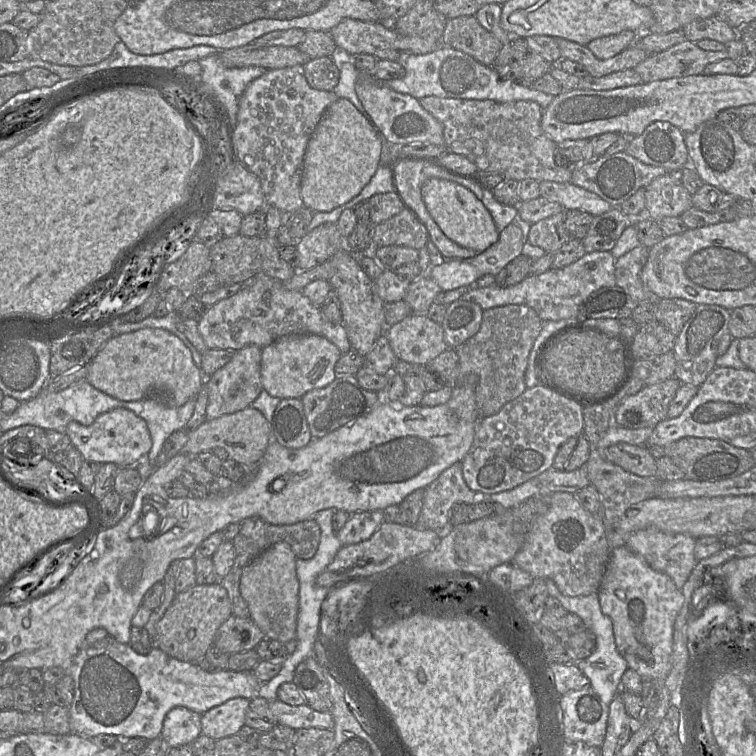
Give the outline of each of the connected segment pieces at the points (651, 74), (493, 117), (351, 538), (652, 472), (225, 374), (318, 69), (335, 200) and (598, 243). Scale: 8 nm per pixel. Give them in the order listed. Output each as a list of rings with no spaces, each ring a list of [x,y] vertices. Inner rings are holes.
[[[684,40],[667,50],[649,55],[634,69],[643,83],[670,78],[699,75],[704,68],[714,62],[728,58],[726,50],[707,51],[696,43]]]
[[[426,96],[419,99],[426,111],[434,116],[443,126],[444,143],[447,149],[467,157],[479,171],[495,171],[505,179],[534,179],[538,182],[571,182],[573,170],[561,167],[554,160],[555,143],[541,127],[541,106],[531,100],[518,100],[500,103],[493,100],[457,99],[438,96]]]
[[[384,511],[356,512],[336,536],[342,545],[356,544],[369,539],[385,520]]]
[[[617,443],[603,451],[603,457],[624,470],[642,477],[656,476],[656,458],[646,446]]]
[[[251,344],[237,350],[223,367],[206,377],[208,403],[206,420],[213,420],[226,414],[243,410],[253,403],[263,389],[261,381],[262,348]]]
[[[339,51],[336,57],[310,58],[305,62],[303,68],[310,87],[318,90],[333,91],[340,77]]]
[[[338,98],[323,113],[303,159],[300,194],[304,206],[329,212],[357,196],[381,164],[382,135],[348,99]]]
[[[613,208],[595,216],[582,240],[585,252],[611,251],[624,230],[631,224],[634,224],[634,220],[620,208]]]

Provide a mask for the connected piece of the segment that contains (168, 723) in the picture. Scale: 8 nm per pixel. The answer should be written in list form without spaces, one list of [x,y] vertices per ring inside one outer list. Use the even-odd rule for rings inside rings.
[[[182,706],[172,708],[164,718],[161,738],[169,748],[190,745],[202,734],[201,715]]]

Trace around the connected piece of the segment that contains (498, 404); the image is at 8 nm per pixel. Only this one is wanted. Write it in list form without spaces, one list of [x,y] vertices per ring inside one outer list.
[[[511,304],[484,310],[479,331],[455,349],[447,348],[430,365],[443,379],[445,386],[452,388],[458,378],[458,369],[461,381],[464,375],[477,375],[475,397],[481,417],[497,414],[506,403],[527,389],[525,372],[528,357],[542,323],[537,313],[526,305]]]

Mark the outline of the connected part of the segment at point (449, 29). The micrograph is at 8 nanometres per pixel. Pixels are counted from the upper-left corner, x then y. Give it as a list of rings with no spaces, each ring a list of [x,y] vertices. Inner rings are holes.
[[[459,16],[446,20],[442,46],[452,47],[470,55],[485,66],[492,66],[502,44],[497,37],[478,23],[475,16]]]

